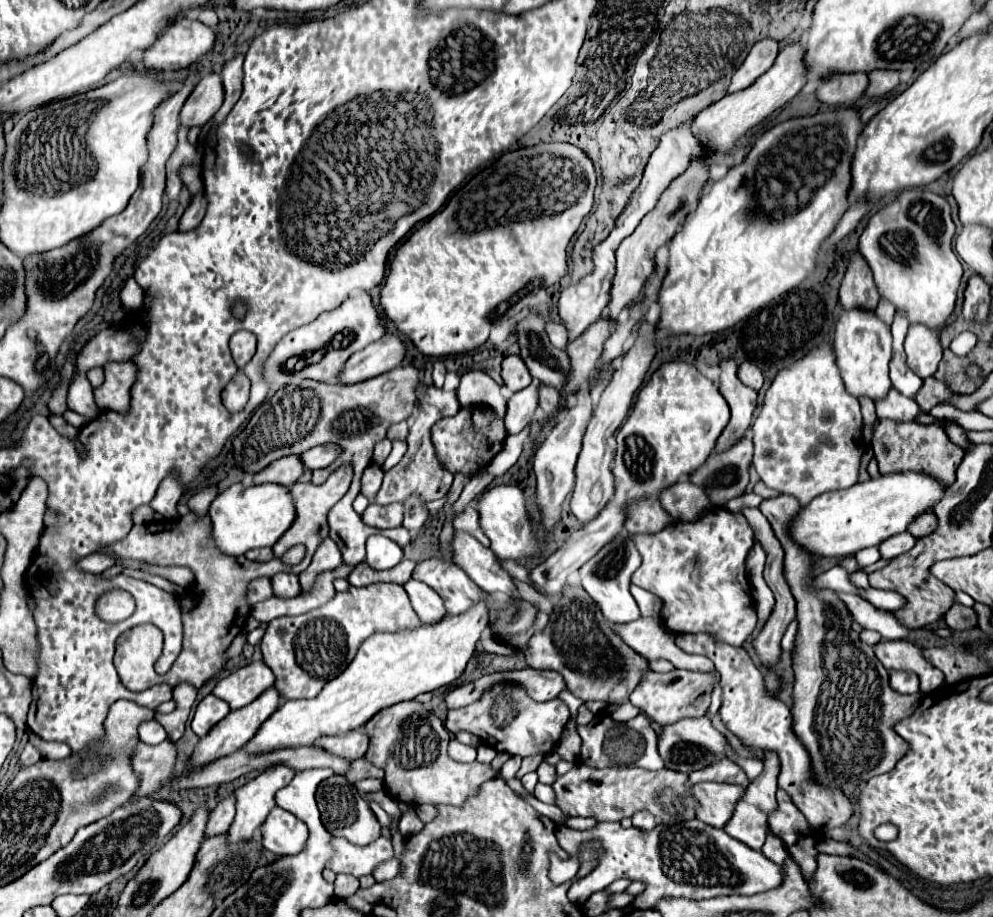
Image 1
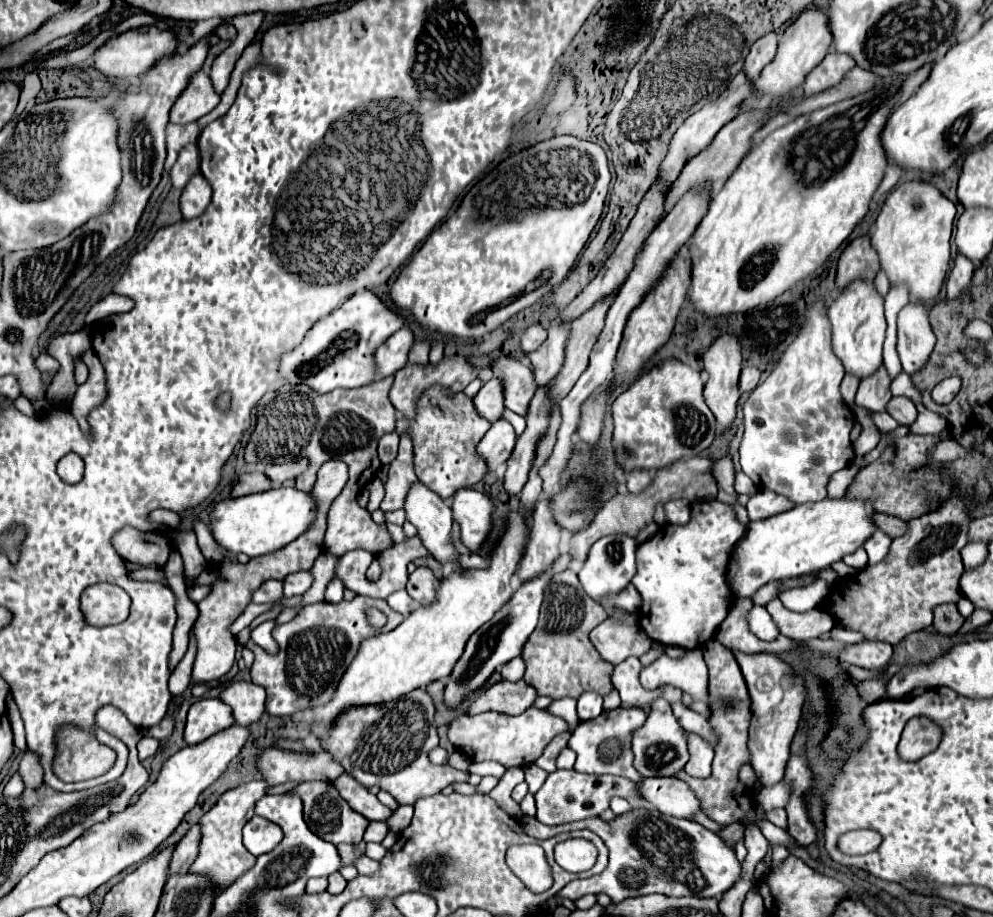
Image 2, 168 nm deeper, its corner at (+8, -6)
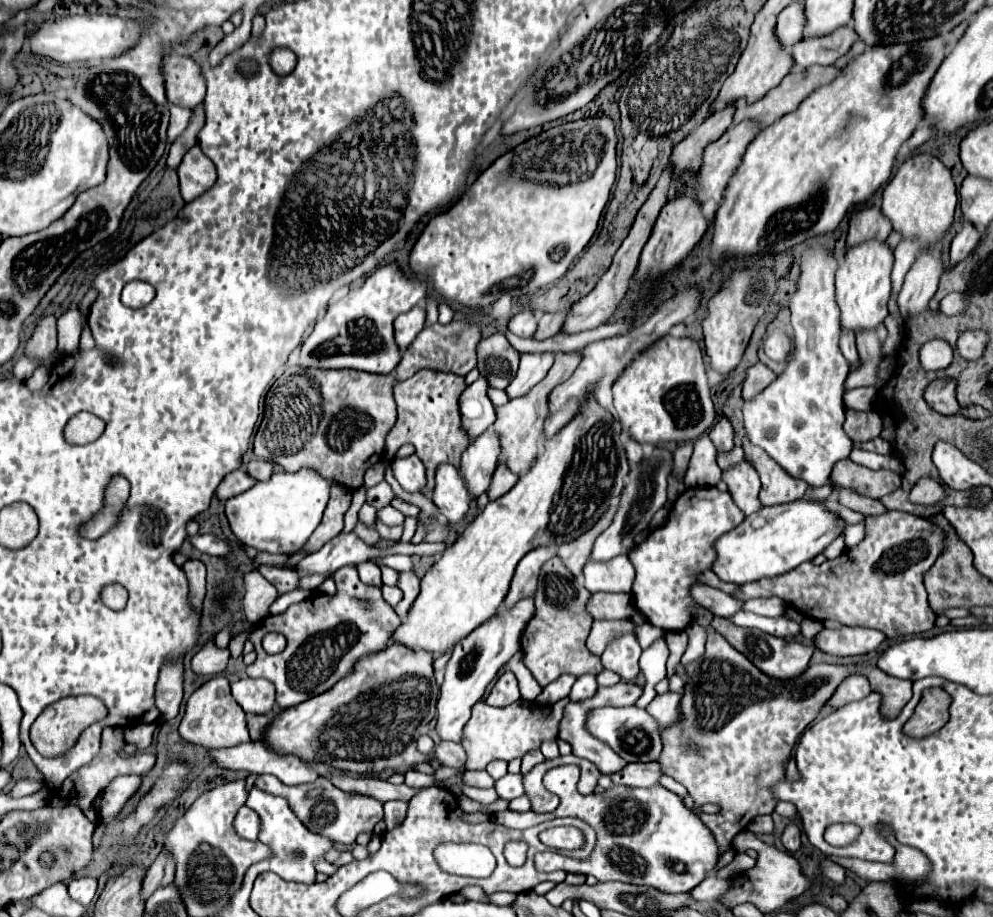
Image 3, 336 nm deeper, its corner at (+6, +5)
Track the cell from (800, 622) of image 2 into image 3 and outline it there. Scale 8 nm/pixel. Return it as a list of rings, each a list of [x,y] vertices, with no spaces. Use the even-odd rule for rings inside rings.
[[[758,597],[758,599],[746,601],[744,609],[764,617],[782,617],[786,611],[786,603],[780,597]]]

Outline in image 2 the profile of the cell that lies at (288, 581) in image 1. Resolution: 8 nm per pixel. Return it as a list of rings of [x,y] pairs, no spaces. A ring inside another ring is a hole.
[[[310,570],[288,574],[284,578],[284,596],[286,598],[300,596],[300,594],[304,594],[312,586],[312,582],[314,582],[314,578],[312,578],[312,572]]]

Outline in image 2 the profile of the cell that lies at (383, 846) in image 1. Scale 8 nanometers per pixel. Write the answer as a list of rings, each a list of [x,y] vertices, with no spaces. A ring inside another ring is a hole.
[[[340,844],[338,852],[340,852],[340,858],[342,858],[342,864],[354,864],[354,860],[360,854],[364,854],[364,852],[356,850],[356,846],[352,846],[352,844]]]

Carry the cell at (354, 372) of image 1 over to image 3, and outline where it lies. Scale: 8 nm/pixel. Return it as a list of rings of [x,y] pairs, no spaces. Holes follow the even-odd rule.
[[[416,305],[414,309],[410,309],[408,313],[400,315],[394,321],[394,339],[398,343],[398,347],[404,351],[414,339],[416,335],[424,329],[424,321],[426,321],[426,311]]]

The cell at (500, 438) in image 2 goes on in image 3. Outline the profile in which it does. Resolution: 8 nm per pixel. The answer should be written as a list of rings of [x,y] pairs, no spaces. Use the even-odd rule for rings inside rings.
[[[494,429],[484,431],[464,451],[460,473],[464,481],[468,481],[468,491],[472,493],[474,499],[480,497],[484,489],[488,489],[492,475],[496,471],[500,453],[502,453],[500,435]]]

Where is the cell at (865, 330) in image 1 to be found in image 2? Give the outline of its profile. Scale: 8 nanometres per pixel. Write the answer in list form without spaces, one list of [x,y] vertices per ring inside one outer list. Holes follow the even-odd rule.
[[[858,280],[858,284],[852,284],[846,292],[840,292],[828,308],[828,318],[832,324],[834,354],[842,360],[846,372],[856,374],[858,378],[870,376],[882,364],[886,330],[884,298],[878,294],[874,282],[866,284],[866,280]]]

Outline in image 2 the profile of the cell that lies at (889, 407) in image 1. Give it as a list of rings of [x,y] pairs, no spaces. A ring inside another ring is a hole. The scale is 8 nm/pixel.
[[[886,366],[878,368],[874,376],[860,380],[858,392],[856,392],[856,404],[868,408],[870,412],[884,412],[884,406],[892,398],[890,394],[890,374],[886,372]]]

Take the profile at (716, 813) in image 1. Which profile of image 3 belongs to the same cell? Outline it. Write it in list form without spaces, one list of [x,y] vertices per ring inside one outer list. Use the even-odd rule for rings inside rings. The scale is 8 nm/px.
[[[628,763],[620,773],[610,775],[614,785],[626,787],[654,787],[660,783],[660,763]]]

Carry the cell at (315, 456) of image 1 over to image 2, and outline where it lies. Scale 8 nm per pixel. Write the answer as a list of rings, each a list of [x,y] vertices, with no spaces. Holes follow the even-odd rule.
[[[306,458],[296,460],[296,462],[290,462],[290,464],[266,464],[266,466],[264,466],[264,474],[270,478],[272,488],[278,488],[278,486],[282,486],[286,480],[292,480],[292,478],[296,478],[300,472],[304,472],[306,466],[308,466],[308,460],[306,460]]]

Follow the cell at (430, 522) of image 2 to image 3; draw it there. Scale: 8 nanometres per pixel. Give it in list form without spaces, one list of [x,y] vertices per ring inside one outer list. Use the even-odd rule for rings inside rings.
[[[416,455],[394,459],[392,467],[394,467],[394,477],[398,479],[404,491],[420,493],[426,487],[426,469]]]

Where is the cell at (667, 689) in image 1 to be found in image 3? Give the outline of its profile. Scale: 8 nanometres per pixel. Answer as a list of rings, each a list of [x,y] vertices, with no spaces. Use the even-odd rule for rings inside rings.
[[[624,635],[624,637],[612,641],[612,645],[608,645],[608,649],[600,657],[602,657],[604,669],[618,673],[622,677],[622,681],[630,683],[640,673],[640,669],[638,669],[640,645],[634,635]]]

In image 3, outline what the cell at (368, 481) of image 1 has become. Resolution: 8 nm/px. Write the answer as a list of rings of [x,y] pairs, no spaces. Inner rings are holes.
[[[391,505],[378,510],[376,515],[378,520],[389,526],[402,525],[405,520],[405,516]]]

